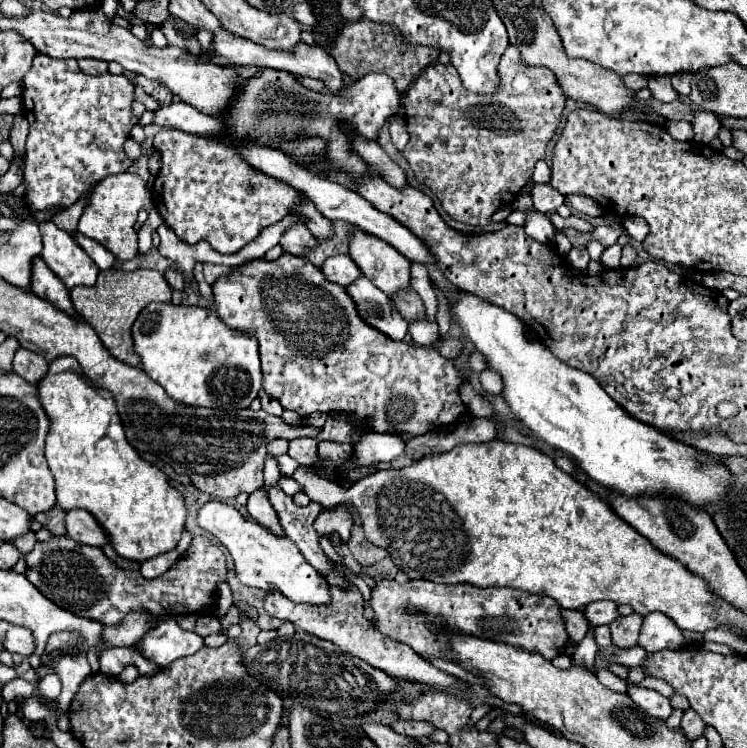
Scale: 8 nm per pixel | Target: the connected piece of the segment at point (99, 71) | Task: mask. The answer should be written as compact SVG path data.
M79 59L79 67L87 75L103 75L107 71L107 63L95 59Z

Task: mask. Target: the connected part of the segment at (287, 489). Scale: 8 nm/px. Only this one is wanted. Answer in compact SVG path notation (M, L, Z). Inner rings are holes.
M290 477L280 478L278 485L289 496L294 496L296 493L303 490L303 487L298 485L298 483Z

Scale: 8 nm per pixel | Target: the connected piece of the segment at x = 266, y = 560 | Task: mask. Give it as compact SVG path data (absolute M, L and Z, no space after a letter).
M215 499L201 505L197 517L199 517L199 527L211 533L229 549L235 561L237 579L241 583L263 589L263 591L279 591L295 603L313 603L313 605L329 603L327 581L317 573L315 567L311 567L305 561L305 557L291 543L291 539L287 537L279 539L271 531L263 529L259 523L245 519L233 505L227 505Z

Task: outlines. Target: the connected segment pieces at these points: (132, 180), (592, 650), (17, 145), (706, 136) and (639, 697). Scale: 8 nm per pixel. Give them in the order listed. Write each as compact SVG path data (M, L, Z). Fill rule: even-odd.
M121 173L121 175L109 175L101 179L83 209L83 215L79 219L77 231L103 243L117 259L129 261L137 255L137 233L135 233L135 221L139 209L153 209L151 207L151 193L145 185L145 181L139 175L133 173Z
M591 625L591 627L589 627L589 633L585 635L585 639L583 639L583 641L577 645L577 649L575 649L573 663L575 663L575 665L583 665L583 667L591 669L591 665L593 665L593 659L595 659L597 651L599 651L599 647L595 645L595 627Z
M17 113L15 115L15 125L11 129L11 145L15 149L15 157L23 157L25 153L25 139L27 139L27 133L29 133L29 123L27 119L23 117L23 113Z
M695 111L691 125L693 125L693 131L695 131L693 139L699 141L699 143L705 143L705 145L709 145L717 137L717 131L721 127L719 119L713 113L707 113L707 111Z
M629 683L627 687L629 687L627 695L651 717L667 719L671 715L671 703L661 693L653 691L653 689L647 689L647 687L641 687L639 683Z

